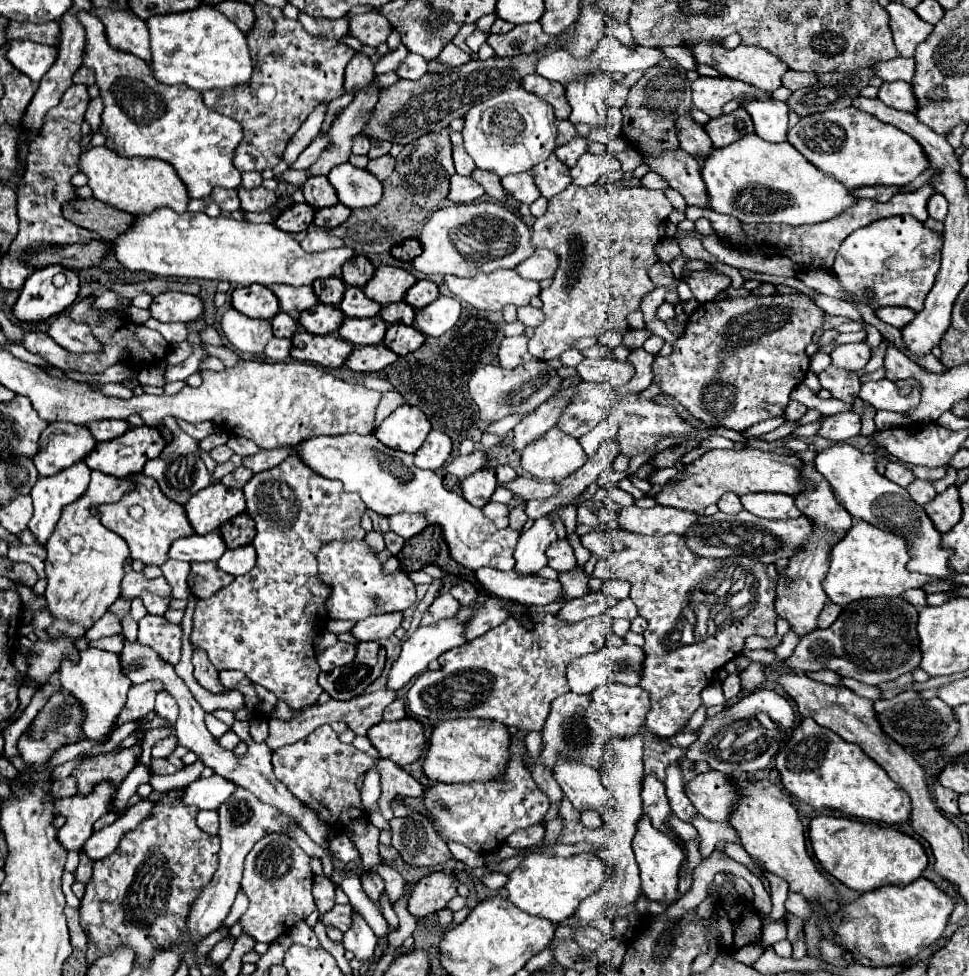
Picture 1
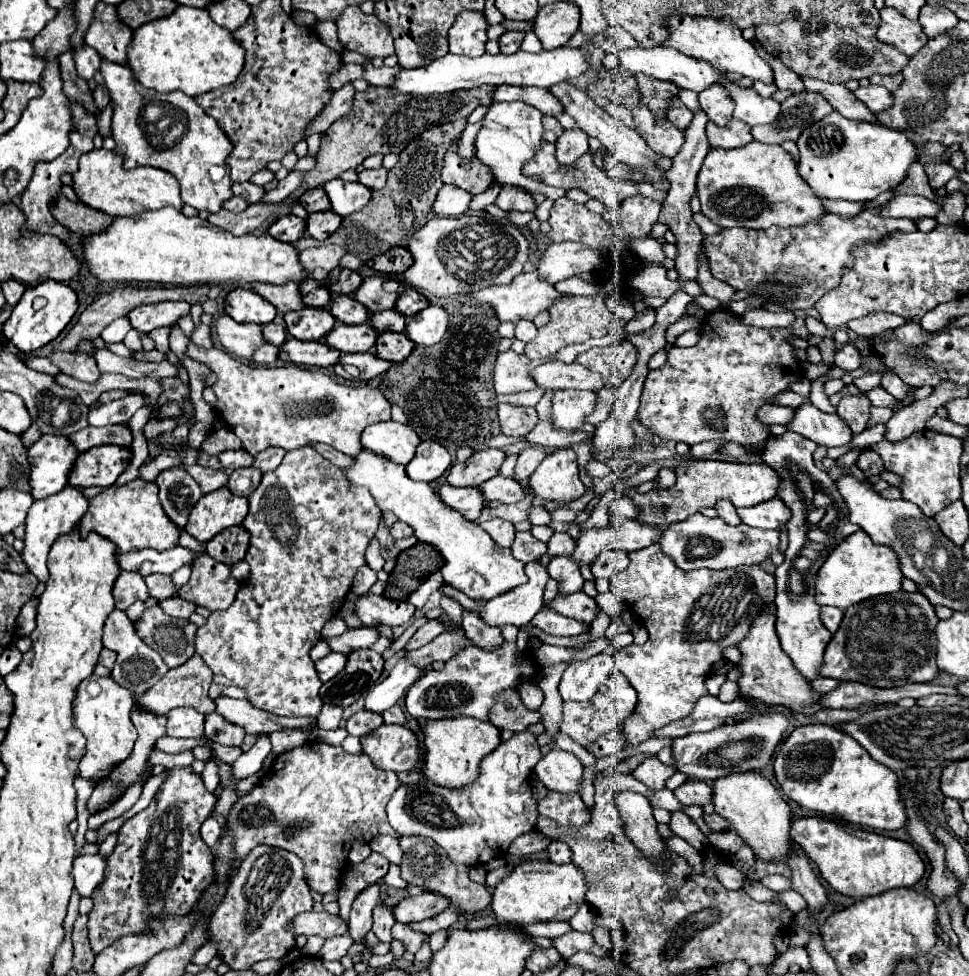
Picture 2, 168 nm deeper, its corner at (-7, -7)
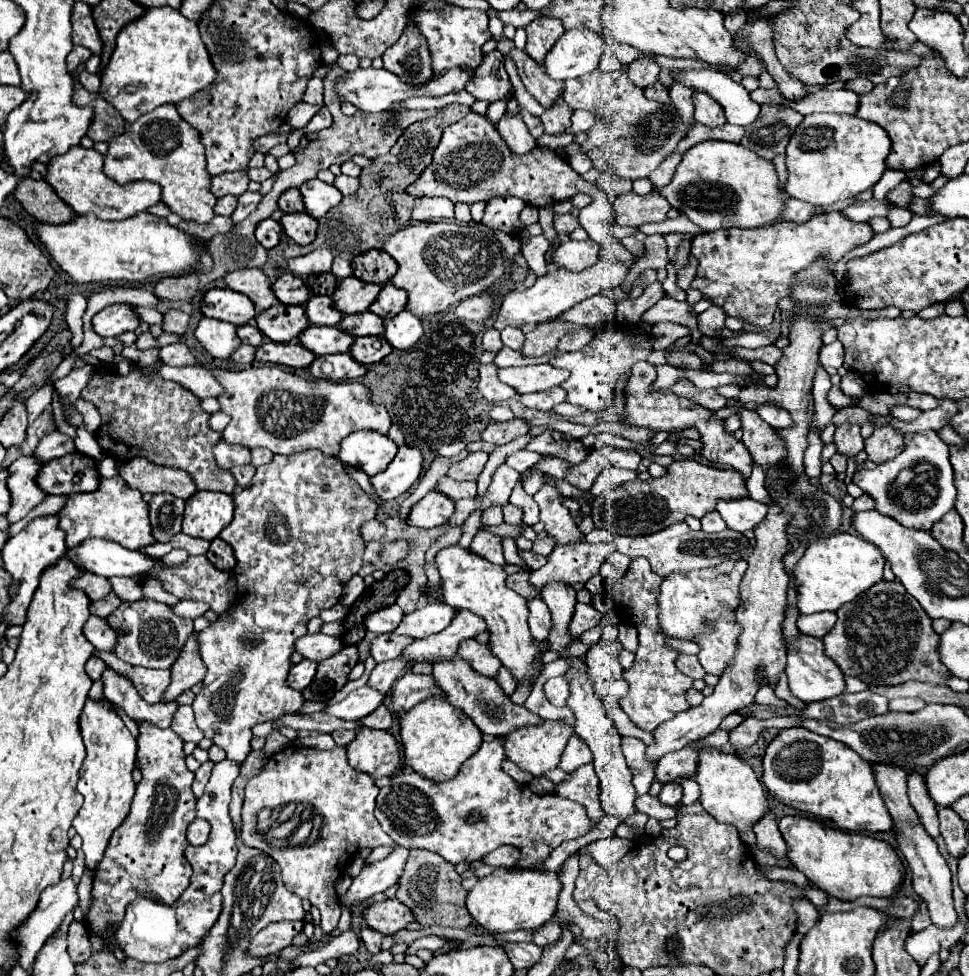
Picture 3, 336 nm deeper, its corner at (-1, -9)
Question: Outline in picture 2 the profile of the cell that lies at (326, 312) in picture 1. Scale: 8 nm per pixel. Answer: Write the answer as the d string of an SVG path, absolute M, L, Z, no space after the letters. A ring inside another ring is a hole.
M306 306L298 312L286 314L284 320L288 334L298 340L324 340L336 326L336 320L332 318L332 314L328 314L326 308Z

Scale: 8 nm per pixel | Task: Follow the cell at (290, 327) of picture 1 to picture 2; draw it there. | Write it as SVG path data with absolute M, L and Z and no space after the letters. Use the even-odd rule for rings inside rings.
M278 322L266 324L266 326L262 328L262 332L264 332L264 340L266 340L266 342L272 342L272 344L276 344L276 346L282 346L282 344L286 342L286 338L288 338L286 328L284 328L282 324L278 324Z

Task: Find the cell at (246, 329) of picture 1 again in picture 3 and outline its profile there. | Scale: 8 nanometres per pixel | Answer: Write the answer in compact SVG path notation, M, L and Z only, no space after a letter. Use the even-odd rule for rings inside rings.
M202 318L194 330L194 336L214 358L230 358L230 354L240 346L236 326L230 322L218 322L214 318Z

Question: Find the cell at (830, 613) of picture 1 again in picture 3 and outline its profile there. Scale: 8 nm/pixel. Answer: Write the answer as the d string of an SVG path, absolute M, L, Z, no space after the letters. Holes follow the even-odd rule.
M818 612L818 614L808 614L798 618L798 630L814 638L824 638L834 624L836 624L834 612Z

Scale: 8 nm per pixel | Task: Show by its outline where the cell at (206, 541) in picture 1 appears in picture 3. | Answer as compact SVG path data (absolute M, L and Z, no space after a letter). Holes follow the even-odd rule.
M84 540L78 548L68 548L66 558L70 558L84 572L98 576L138 576L146 574L156 562L142 552L130 552L120 544L110 540Z

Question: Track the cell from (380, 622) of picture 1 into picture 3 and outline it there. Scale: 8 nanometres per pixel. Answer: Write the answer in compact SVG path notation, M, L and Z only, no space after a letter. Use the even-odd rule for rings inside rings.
M320 632L318 634L300 636L294 642L294 652L302 654L302 658L312 660L312 662L326 660L328 656L336 654L340 648L342 648L340 640L334 640L332 636L326 636L326 634L320 634Z

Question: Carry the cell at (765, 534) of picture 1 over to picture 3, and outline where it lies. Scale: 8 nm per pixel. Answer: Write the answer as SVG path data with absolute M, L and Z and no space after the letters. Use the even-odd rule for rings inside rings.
M686 522L672 524L650 536L614 536L612 544L618 552L626 554L630 560L644 556L650 562L650 568L660 576L668 576L674 570L688 572L688 570L698 570L698 568L710 568L726 560L746 558L750 554L748 538L744 538L740 532L734 532L730 528L718 534L706 534L702 530L694 532L688 528Z

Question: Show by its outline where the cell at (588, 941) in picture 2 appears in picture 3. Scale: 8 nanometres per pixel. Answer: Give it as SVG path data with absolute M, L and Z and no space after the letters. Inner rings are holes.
M548 920L546 924L542 924L538 930L534 930L532 934L532 942L538 944L538 946L546 946L546 944L552 944L560 938L560 924L554 922L554 920Z

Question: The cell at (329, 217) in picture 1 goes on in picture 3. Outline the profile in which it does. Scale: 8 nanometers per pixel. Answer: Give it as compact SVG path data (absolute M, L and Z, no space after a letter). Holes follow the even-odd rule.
M300 212L300 214L284 214L280 218L280 226L288 238L292 238L296 244L310 244L316 238L318 222Z

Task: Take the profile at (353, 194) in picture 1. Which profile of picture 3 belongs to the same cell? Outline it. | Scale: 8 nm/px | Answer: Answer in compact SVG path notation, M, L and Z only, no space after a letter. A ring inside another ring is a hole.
M318 178L304 182L300 186L300 192L304 202L304 212L310 214L312 218L322 218L330 208L338 206L342 200L342 194L332 184L326 184Z

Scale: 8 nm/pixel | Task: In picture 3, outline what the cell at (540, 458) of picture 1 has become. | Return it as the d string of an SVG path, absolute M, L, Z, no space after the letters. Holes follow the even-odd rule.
M546 480L542 488L534 494L534 500L540 506L540 520L544 522L544 532L548 538L556 542L556 546L582 542L584 534L578 530L578 526L570 516L570 510L562 506L560 498L562 494L554 488L554 484Z

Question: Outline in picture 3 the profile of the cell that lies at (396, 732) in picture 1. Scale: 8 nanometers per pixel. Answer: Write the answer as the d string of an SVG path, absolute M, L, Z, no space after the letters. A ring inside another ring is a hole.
M358 728L356 738L346 746L348 764L372 778L392 776L400 762L400 752L394 736L384 730Z

